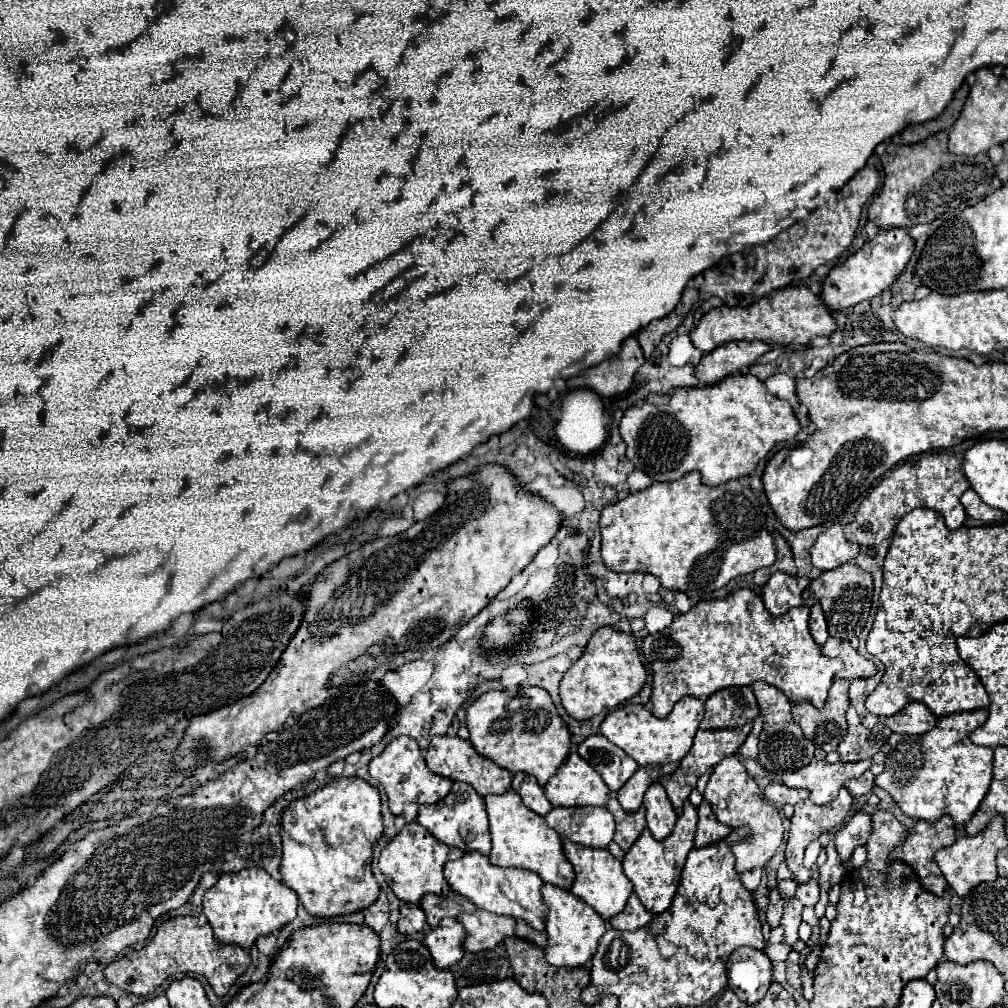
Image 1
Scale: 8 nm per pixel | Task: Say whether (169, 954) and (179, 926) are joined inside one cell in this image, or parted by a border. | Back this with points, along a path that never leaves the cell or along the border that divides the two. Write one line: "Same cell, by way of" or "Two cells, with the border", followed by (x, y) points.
Same cell, by way of (169, 940)

